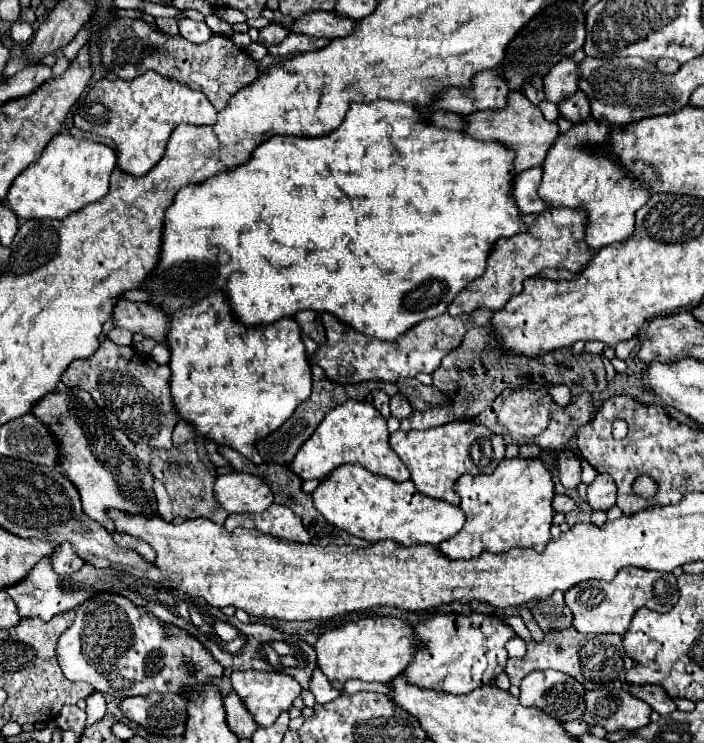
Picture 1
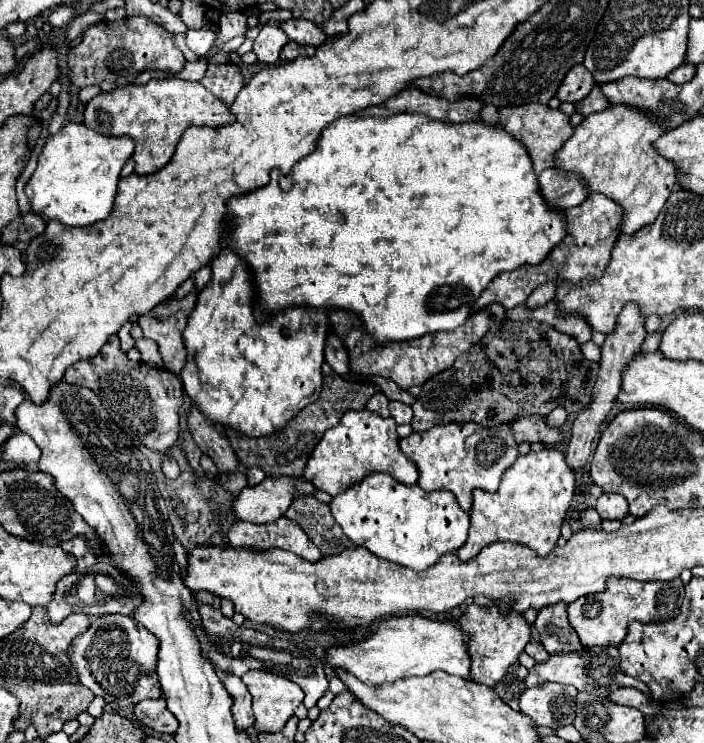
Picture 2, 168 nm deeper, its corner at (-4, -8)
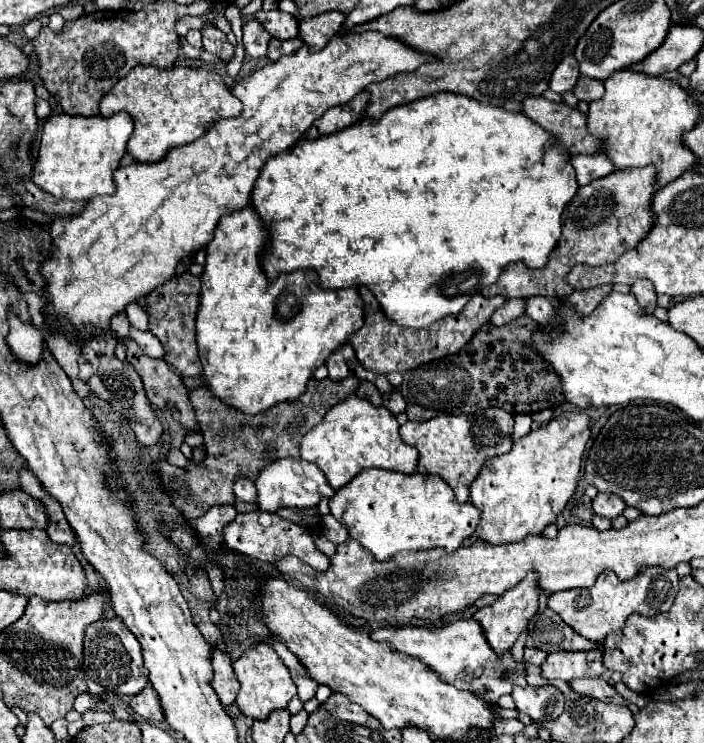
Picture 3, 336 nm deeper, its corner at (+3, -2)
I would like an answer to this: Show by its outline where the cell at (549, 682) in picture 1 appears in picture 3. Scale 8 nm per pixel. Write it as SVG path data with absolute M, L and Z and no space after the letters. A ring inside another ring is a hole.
M548 685L548 687L516 687L512 691L512 697L516 701L518 711L526 713L532 719L538 721L552 721L556 719L564 709L564 695L560 689Z

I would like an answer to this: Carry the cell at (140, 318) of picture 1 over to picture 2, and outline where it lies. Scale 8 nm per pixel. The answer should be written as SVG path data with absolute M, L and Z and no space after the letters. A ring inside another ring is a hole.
M189 293L183 299L169 299L167 303L157 305L151 313L139 317L139 327L143 337L153 339L159 347L165 369L175 375L181 373L185 363L185 347L181 341L187 315L195 307L195 293Z

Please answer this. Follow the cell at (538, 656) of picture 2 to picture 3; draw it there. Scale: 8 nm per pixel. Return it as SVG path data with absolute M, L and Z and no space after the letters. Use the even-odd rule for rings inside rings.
M526 647L524 649L524 661L532 663L532 665L542 665L546 661L546 653L540 651L540 649L534 649L534 647Z

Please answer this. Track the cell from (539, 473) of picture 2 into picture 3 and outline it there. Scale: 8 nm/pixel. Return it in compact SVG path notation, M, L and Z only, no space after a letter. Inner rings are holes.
M566 411L560 413L556 419L552 419L550 423L514 441L508 453L486 459L482 465L484 469L480 469L480 475L470 485L470 501L482 511L480 523L470 539L472 541L484 539L486 543L492 545L516 543L522 541L526 535L540 535L540 531L548 523L556 523L556 517L560 515L560 511L566 507L566 503L576 491L580 477L580 463L588 439L590 439L590 417L582 411Z

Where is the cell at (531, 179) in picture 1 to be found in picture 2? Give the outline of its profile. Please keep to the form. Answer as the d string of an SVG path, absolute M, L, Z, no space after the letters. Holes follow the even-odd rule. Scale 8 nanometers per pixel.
M549 169L543 171L537 181L545 203L553 209L571 209L587 199L587 191L579 187L579 179L571 179L571 175L555 175L555 171Z

